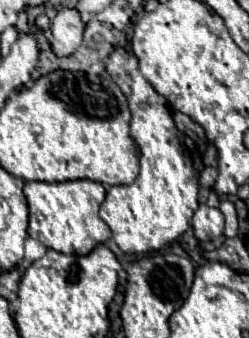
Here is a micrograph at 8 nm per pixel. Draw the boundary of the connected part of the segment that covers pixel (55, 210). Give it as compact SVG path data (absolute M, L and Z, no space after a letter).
M75 179L59 183L31 181L23 187L29 203L29 235L45 247L69 255L87 255L95 245L111 237L107 223L99 217L99 205L105 199L105 187L97 181Z

